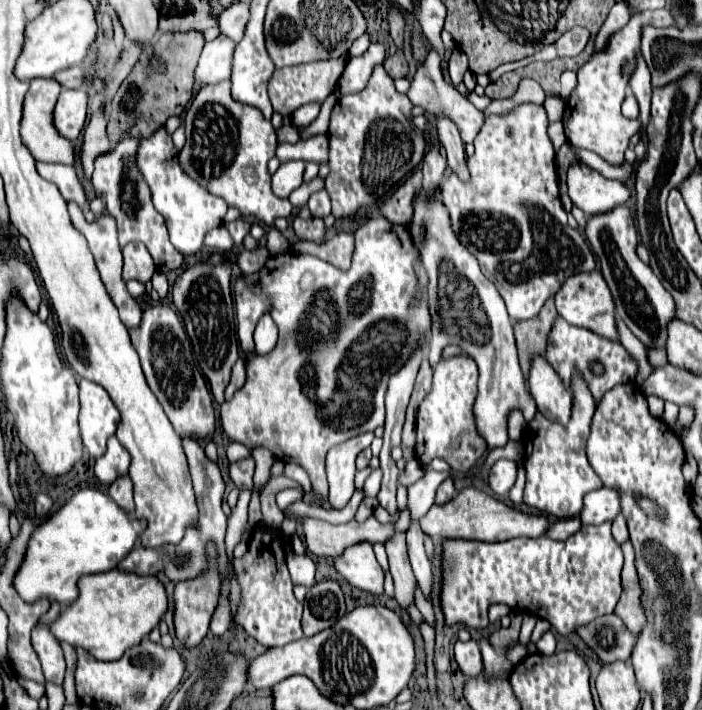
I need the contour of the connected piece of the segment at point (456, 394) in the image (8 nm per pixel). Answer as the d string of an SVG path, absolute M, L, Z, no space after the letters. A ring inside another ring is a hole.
M466 354L440 360L438 366L434 368L432 390L418 406L418 418L416 418L418 432L424 434L424 446L426 446L424 454L420 456L422 464L428 464L432 458L442 458L450 464L452 470L466 472L478 462L480 456L486 454L484 440L476 436L472 416L472 406L476 398L476 380L478 380L476 362Z

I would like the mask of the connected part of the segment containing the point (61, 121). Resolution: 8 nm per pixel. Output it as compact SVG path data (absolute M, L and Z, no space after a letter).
M62 90L54 106L54 128L66 140L76 140L86 122L88 94L84 90Z

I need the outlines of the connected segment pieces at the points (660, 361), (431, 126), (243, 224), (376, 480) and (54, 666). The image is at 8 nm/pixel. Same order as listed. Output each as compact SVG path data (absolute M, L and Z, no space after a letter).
M648 348L648 360L652 366L663 366L668 362L665 349Z
M430 50L428 58L426 58L426 64L422 64L422 66L416 70L414 80L412 80L412 86L410 86L410 90L408 90L408 98L410 98L410 102L412 102L414 106L422 106L422 108L426 110L428 125L424 133L427 137L436 136L435 126L438 116L442 114L442 116L450 118L454 124L458 126L463 142L470 144L470 142L474 142L474 138L476 138L478 132L480 132L480 128L482 128L482 124L484 124L484 120L486 120L486 116L484 116L482 110L474 108L474 106L468 102L466 96L462 96L456 88L452 88L448 82L444 82L444 76L442 76L440 70L440 58L438 58L436 50Z
M238 218L236 222L226 224L226 228L228 228L228 232L230 232L232 240L234 240L234 246L240 246L240 244L242 244L242 240L246 238L246 234L250 232L252 224L250 224L248 220L244 220L244 218Z
M376 468L372 470L372 474L368 476L368 480L364 482L364 492L366 496L376 496L378 490L380 490L380 478L382 478L382 470Z
M38 626L32 632L32 646L42 662L42 670L44 670L44 678L46 682L54 682L60 684L60 680L64 678L64 670L66 670L66 662L64 662L64 654L60 648L58 640L52 640L52 634L48 632L48 626Z

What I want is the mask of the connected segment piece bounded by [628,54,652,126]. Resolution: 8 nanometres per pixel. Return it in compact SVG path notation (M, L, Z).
M640 54L636 56L636 68L634 68L628 84L630 84L630 88L638 100L638 106L640 106L640 122L642 122L642 126L646 126L648 116L650 116L652 86L650 86L650 70L648 70L648 66Z

